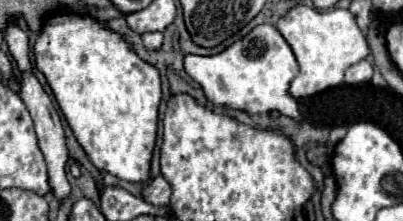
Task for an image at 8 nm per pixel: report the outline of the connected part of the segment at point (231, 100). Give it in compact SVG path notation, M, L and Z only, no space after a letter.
M260 24L252 28L250 34L246 34L242 40L236 40L220 54L186 54L184 70L202 86L206 100L214 106L244 110L248 114L266 114L278 110L280 114L290 116L294 122L302 122L298 102L288 94L288 84L298 74L298 64L292 48L272 24Z

